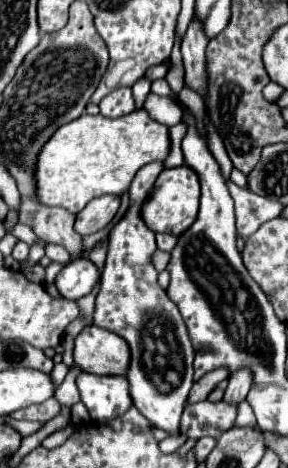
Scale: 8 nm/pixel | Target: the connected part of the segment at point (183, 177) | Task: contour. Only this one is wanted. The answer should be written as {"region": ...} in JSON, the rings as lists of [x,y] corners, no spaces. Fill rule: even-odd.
{"region":[[[180,165],[174,169],[164,169],[148,197],[142,209],[142,219],[154,233],[170,233],[180,235],[184,233],[194,221],[198,213],[200,203],[200,179],[196,177],[194,169],[188,169],[188,165]]]}

